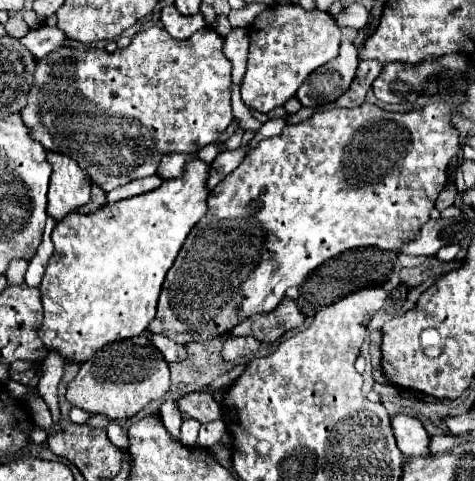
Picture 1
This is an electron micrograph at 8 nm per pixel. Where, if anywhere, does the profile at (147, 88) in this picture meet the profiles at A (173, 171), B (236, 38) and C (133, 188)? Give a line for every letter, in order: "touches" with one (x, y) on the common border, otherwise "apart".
A: touches (172, 153)
B: touches (229, 59)
C: touches (132, 181)

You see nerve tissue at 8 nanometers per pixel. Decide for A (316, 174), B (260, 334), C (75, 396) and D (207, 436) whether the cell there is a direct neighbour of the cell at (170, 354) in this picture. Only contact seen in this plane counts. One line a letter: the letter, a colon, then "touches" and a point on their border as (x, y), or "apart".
A: touches (166, 337)
B: apart
C: touches (156, 347)
D: apart

